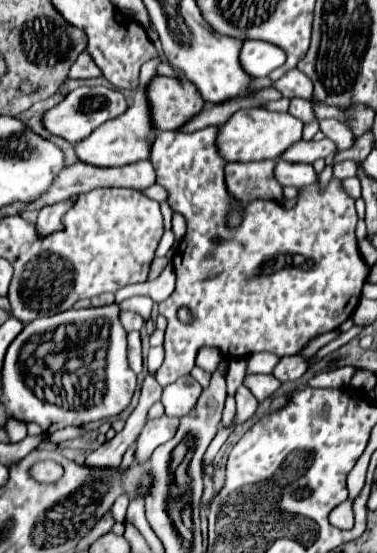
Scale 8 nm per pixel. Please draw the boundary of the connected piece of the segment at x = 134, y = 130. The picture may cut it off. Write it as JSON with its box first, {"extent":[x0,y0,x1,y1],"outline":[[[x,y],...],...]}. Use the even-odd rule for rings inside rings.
{"extent":[76,59,160,167],"outline":[[[150,59],[142,71],[140,71],[140,85],[138,91],[134,95],[132,105],[128,107],[128,111],[124,115],[120,115],[114,121],[108,121],[106,125],[100,125],[92,137],[86,137],[84,141],[76,143],[76,155],[80,161],[96,165],[96,167],[122,167],[122,165],[130,165],[142,159],[150,159],[150,147],[152,141],[156,137],[156,127],[152,123],[152,109],[148,105],[148,97],[146,97],[146,89],[150,85],[150,79],[156,77],[156,69],[160,65],[160,59]]]}

